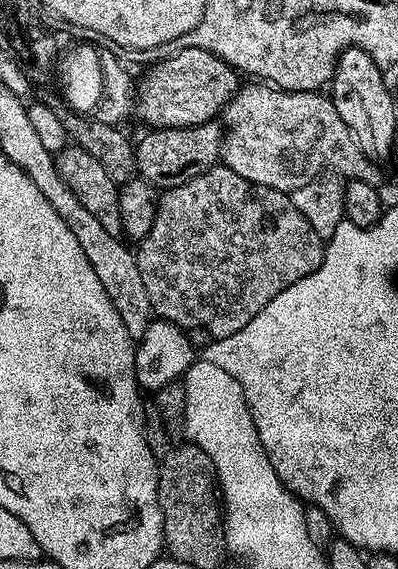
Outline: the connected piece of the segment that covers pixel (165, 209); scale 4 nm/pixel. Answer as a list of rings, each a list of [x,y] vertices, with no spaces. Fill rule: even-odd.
[[[218,163],[203,175],[195,175],[195,179],[187,179],[187,183],[158,196],[155,223],[136,246],[135,256],[143,287],[147,287],[149,302],[158,318],[185,331],[202,329],[213,339],[220,339],[235,337],[279,291],[314,273],[325,258],[325,247],[315,227],[299,215],[290,194],[251,183]]]

